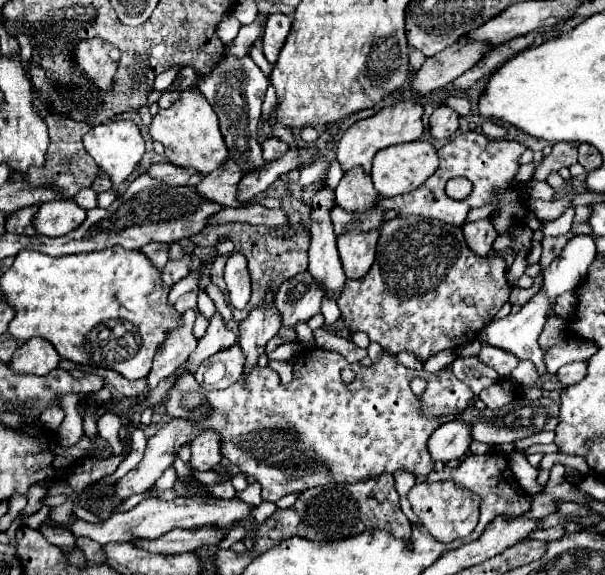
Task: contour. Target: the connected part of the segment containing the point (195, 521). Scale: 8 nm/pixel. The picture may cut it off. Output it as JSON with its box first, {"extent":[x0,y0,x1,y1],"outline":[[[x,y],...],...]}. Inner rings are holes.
{"extent":[73,495,251,545],"outline":[[[187,495],[187,497],[175,497],[173,501],[163,501],[163,499],[145,499],[141,501],[137,507],[133,507],[131,511],[125,513],[115,513],[113,517],[109,517],[105,523],[101,525],[93,525],[87,521],[77,519],[73,523],[73,535],[83,535],[89,537],[101,545],[105,543],[117,543],[117,541],[129,541],[133,537],[141,537],[141,539],[157,539],[163,533],[181,527],[181,529],[195,529],[195,527],[203,527],[203,525],[213,525],[219,529],[229,529],[235,523],[247,519],[251,515],[251,505],[245,503],[241,497],[233,497],[233,499],[219,499],[213,495]]]}

